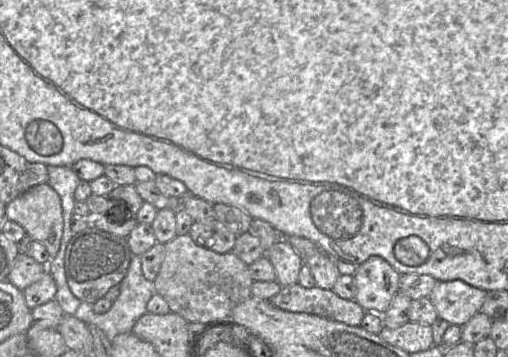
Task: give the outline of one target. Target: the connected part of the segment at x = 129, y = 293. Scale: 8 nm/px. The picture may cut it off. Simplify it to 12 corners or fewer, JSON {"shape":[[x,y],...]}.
{"shape":[[132,253],[120,293],[97,314],[81,301],[74,316],[109,341],[130,333],[156,293]]}

